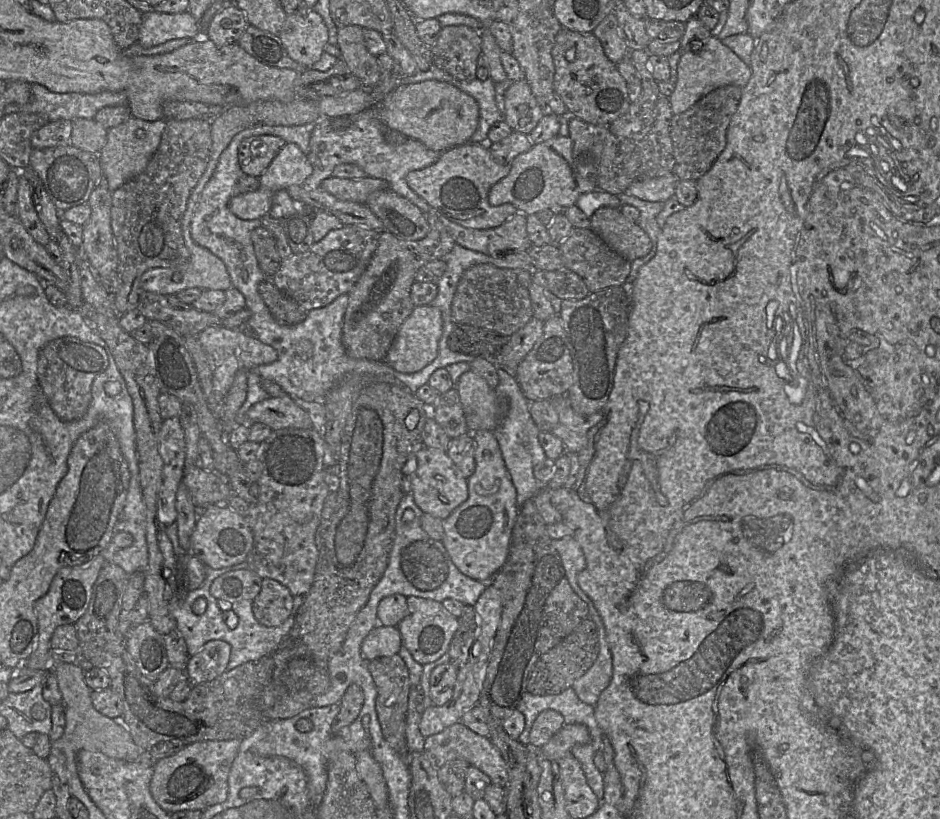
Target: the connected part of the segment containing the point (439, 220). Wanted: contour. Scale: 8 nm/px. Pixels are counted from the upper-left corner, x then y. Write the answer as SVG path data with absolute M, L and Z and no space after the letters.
M431 210L426 214L427 235L416 241L405 241L381 231L377 247L366 269L350 289L342 327L342 343L349 356L373 361L386 360L398 330L411 315L414 304L411 286L416 272L426 264L443 259L456 244L444 225L443 215Z

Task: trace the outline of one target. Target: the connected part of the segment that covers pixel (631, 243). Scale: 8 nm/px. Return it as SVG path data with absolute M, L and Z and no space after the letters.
M603 206L589 218L590 228L613 251L633 261L650 251L650 239L636 223L626 218L620 209Z

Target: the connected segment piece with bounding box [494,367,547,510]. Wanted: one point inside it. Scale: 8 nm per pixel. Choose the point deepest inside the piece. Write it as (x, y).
(517, 434)

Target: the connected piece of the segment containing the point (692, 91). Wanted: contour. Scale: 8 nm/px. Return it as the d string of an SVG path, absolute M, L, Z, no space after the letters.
M716 36L703 40L699 51L687 51L680 56L677 67L677 81L672 94L668 97L672 113L680 114L691 107L702 96L724 86L736 85L744 87L751 77L749 66L730 48L725 46Z

